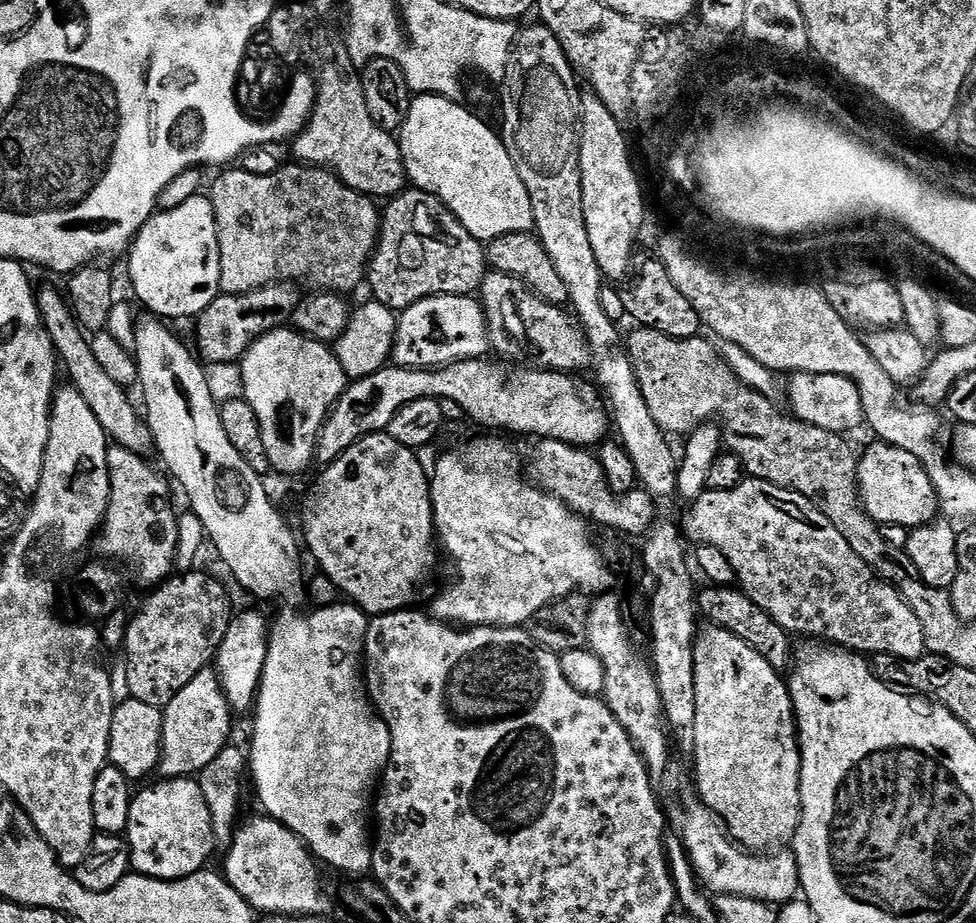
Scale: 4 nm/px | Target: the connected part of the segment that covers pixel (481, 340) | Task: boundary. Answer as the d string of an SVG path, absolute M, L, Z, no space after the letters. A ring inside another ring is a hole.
M475 295L431 296L399 313L391 363L398 368L445 368L463 360L478 360L490 352L484 306Z

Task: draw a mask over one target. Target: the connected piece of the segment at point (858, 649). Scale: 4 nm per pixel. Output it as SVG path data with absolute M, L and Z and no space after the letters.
M745 478L730 490L704 491L697 500L691 501L689 508L692 509L685 514L684 524L682 520L683 535L696 546L718 546L736 572L740 591L766 610L789 634L816 636L812 638L857 654L890 654L903 660L917 660L925 655L926 634L922 634L918 614L910 610L891 584L881 580L874 569L850 550L850 542L838 534L830 518L802 498L802 494L765 480Z

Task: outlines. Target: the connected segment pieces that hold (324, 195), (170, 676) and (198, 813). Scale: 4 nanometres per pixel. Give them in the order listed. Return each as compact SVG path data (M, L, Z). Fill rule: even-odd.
M291 163L277 172L243 172L233 167L221 171L217 175L221 176L213 182L210 199L218 228L223 295L241 296L281 282L291 282L304 290L349 294L365 283L372 253L380 238L381 209L376 209L369 197L343 184L328 169Z
M198 571L168 576L159 587L149 591L152 593L145 598L144 605L127 621L122 653L128 659L127 695L131 699L163 709L194 674L213 663L234 607L223 582Z
M192 778L159 781L135 793L130 806L126 843L130 864L141 876L181 880L201 871L214 848L210 807Z

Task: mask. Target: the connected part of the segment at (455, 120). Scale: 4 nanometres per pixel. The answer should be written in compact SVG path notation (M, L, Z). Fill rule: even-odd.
M420 94L413 99L406 122L400 128L398 133L398 143L400 146L402 162L404 163L405 177L410 181L413 189L425 192L431 196L437 196L438 199L452 211L454 218L458 218L458 222L462 222L462 226L466 226L466 230L470 230L470 234L475 240L487 242L494 238L498 238L502 234L532 232L534 225L532 223L532 203L530 202L530 194L526 190L526 186L522 182L522 178L518 174L518 170L514 166L514 162L506 150L501 133L497 131L497 129L495 132L486 121L479 120L470 109L463 108L462 105L463 103L455 100L448 100L444 96L433 96L431 94Z

